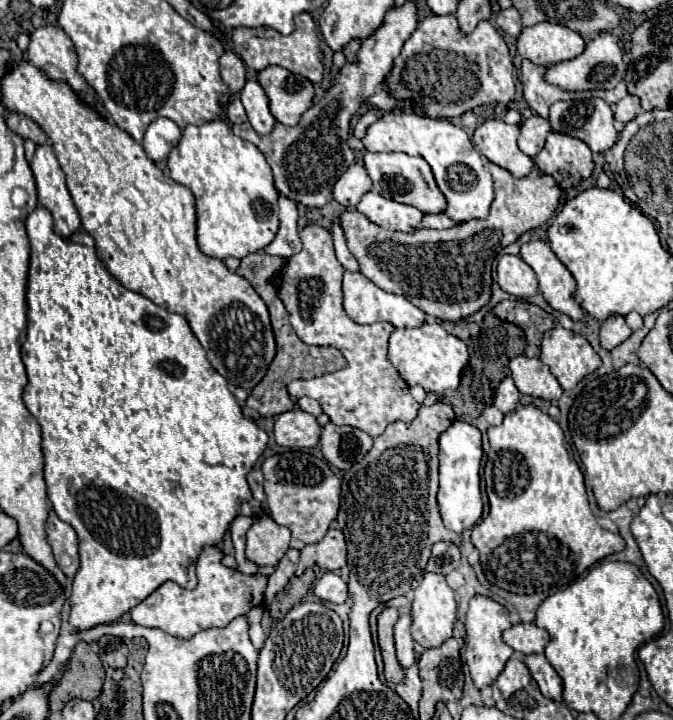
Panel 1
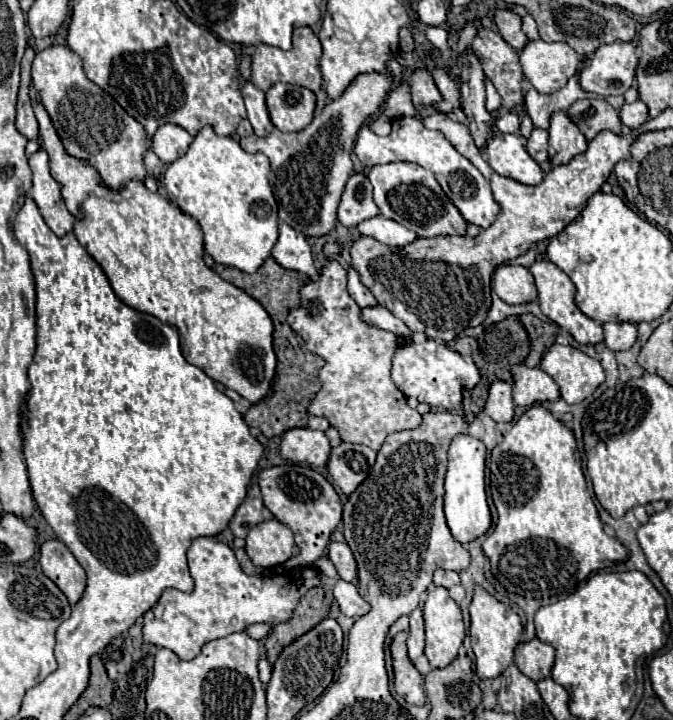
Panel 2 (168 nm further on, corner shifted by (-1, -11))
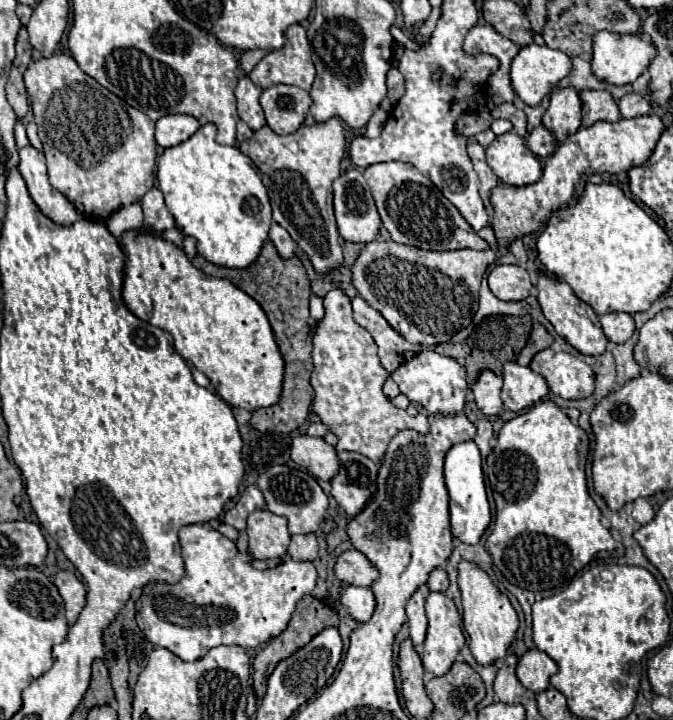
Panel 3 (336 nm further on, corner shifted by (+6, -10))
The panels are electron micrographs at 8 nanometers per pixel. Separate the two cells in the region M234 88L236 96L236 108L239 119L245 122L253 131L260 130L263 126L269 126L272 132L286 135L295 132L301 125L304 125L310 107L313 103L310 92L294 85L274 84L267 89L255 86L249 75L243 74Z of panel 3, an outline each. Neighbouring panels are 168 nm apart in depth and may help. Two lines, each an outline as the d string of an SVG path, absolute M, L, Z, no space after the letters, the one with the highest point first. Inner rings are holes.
M243 74L234 88L236 96L236 108L239 119L245 122L253 131L260 130L266 126L266 118L260 103L263 89L255 86L249 75Z
M274 84L263 89L260 103L266 126L276 134L286 135L304 125L313 103L310 92L294 85Z

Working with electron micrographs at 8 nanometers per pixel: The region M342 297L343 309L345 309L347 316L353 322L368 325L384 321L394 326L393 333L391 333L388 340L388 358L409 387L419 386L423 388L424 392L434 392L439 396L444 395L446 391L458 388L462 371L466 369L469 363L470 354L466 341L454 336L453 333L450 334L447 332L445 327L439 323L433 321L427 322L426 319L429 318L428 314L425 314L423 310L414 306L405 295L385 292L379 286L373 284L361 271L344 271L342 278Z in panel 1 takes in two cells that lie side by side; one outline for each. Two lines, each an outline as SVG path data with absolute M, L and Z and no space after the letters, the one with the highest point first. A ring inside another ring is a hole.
M344 271L342 278L342 303L347 316L361 325L389 322L394 328L418 328L427 322L428 314L414 306L405 295L390 294L373 284L361 271Z
M431 321L418 328L394 328L388 340L388 358L409 387L419 386L426 393L442 396L446 391L458 388L462 371L469 363L467 348L466 341Z

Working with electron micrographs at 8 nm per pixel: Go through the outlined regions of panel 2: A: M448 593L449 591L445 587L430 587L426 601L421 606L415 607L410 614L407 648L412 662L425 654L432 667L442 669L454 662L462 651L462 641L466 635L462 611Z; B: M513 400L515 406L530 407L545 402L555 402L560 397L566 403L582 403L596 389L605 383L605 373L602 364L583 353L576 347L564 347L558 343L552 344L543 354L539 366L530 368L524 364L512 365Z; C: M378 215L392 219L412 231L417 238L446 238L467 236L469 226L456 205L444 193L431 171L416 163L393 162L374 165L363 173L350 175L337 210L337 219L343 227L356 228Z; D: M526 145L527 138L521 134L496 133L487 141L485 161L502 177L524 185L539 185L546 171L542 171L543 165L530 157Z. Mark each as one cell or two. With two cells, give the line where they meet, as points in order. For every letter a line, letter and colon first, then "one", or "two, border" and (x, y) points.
A: two, border (422, 605), (424, 629), (425, 653)
B: two, border (538, 366), (555, 382), (561, 396)
C: two, border (366, 172), (372, 187), (372, 198), (379, 214)
D: one

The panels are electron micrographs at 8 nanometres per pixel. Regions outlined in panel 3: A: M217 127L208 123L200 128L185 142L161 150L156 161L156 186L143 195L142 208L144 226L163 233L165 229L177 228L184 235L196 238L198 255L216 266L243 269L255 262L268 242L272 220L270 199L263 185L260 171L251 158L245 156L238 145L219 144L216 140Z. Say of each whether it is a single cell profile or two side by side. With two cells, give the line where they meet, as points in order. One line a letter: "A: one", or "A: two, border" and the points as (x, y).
A: two, border (156, 184), (163, 194), (164, 204), (168, 212), (182, 228), (182, 231)

